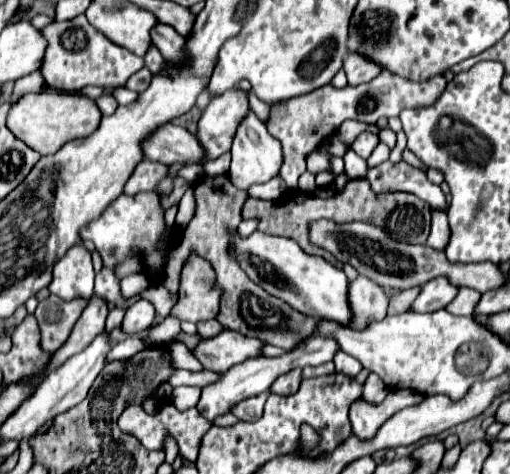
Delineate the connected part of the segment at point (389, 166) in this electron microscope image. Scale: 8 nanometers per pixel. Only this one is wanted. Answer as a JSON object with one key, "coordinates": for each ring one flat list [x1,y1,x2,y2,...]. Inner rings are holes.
{"coordinates":[[386,161,378,167,368,169,368,183,374,193,406,191,424,199,432,209,446,209,446,197,442,189,426,179,426,171,416,169,406,161]]}

